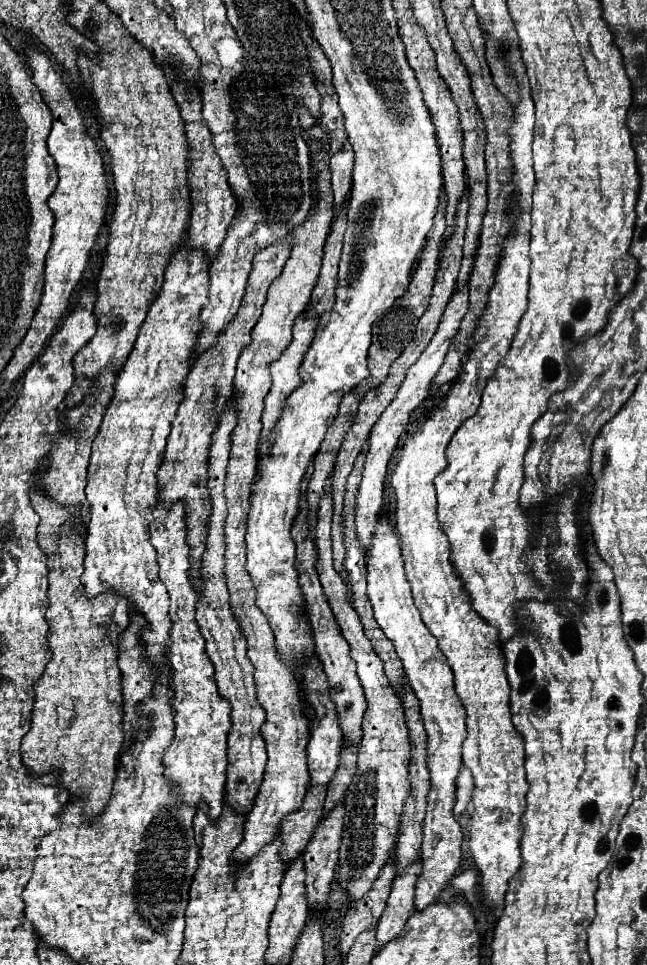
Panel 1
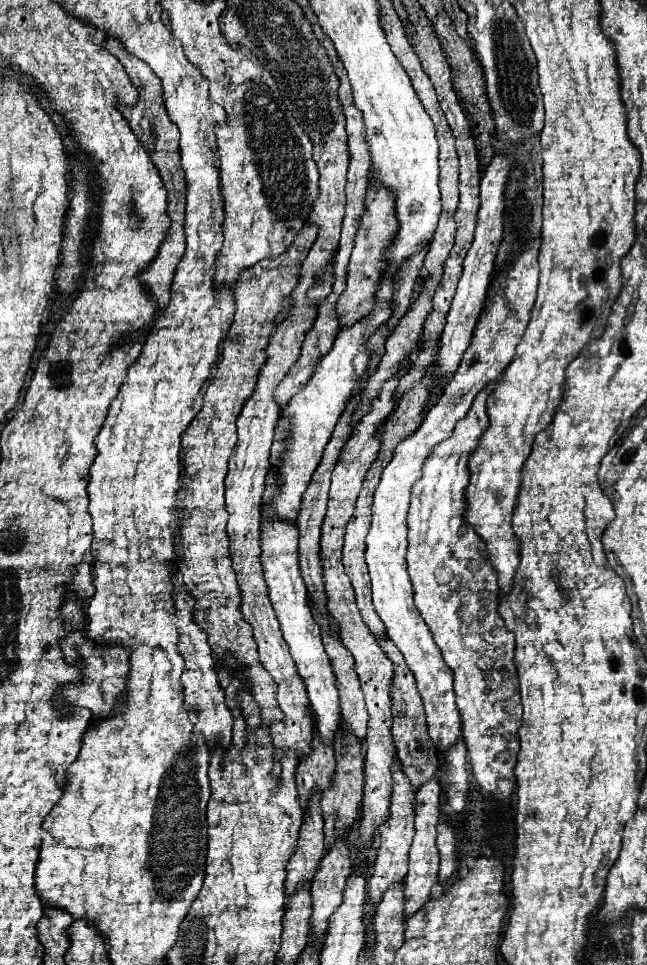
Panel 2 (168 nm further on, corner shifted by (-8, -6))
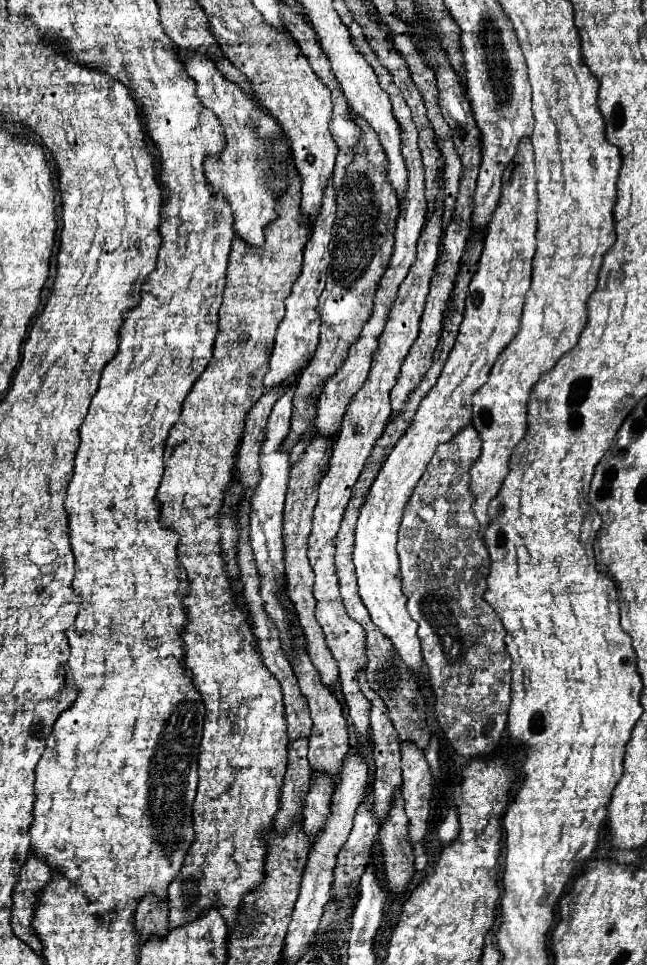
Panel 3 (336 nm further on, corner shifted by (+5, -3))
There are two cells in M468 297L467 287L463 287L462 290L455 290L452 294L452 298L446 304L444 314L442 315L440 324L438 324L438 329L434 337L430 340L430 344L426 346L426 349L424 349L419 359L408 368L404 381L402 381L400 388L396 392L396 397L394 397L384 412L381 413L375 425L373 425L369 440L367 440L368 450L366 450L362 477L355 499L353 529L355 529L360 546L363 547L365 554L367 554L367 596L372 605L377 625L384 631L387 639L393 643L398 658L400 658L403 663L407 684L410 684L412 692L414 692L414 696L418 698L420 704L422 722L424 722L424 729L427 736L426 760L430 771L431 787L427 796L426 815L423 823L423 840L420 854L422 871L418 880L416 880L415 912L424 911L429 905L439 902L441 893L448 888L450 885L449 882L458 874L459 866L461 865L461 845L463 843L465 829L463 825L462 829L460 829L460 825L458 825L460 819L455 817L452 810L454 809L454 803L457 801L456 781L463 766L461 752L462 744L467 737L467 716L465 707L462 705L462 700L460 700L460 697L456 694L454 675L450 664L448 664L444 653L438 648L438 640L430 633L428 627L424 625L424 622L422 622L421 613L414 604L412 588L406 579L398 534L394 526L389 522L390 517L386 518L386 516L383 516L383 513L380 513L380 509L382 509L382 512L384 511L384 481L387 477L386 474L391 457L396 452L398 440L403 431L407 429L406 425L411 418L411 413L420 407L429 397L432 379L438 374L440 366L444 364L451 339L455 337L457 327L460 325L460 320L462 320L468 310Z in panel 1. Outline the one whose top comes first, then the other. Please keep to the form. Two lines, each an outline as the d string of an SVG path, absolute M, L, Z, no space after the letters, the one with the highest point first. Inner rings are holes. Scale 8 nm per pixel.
M463 287L462 290L455 290L452 294L452 298L446 304L444 314L434 337L430 340L430 344L426 346L419 359L408 368L404 381L402 381L400 388L396 392L396 397L381 413L380 418L378 418L371 429L369 440L367 440L368 450L366 450L365 454L362 477L360 485L358 485L358 492L356 492L353 524L358 542L363 547L365 554L369 551L369 546L376 532L376 525L383 516L383 513L380 513L380 509L382 509L382 512L384 511L384 481L387 477L386 474L391 457L396 452L396 445L398 445L400 436L407 429L406 425L411 418L411 413L429 397L432 379L438 374L440 366L444 364L451 339L455 337L460 320L462 320L468 310L468 297L467 287Z
M382 516L377 525L369 551L367 553L367 596L372 605L374 618L380 629L384 631L387 639L389 639L394 649L403 663L404 672L407 677L407 684L410 684L414 696L418 698L420 704L420 712L424 729L427 736L426 760L430 771L430 791L427 796L426 815L423 823L423 840L421 846L421 865L422 871L416 880L415 886L415 912L424 911L429 905L439 902L439 897L448 886L449 882L458 874L461 865L461 845L463 843L463 834L465 829L462 825L458 825L458 817L453 813L456 797L456 781L460 775L463 766L462 760L462 744L467 737L466 729L466 713L462 700L457 696L453 671L446 660L446 656L438 648L438 640L428 627L424 625L421 619L421 613L418 611L412 598L412 588L408 584L404 570L403 559L401 557L401 549L399 546L399 537L394 526L389 522L390 517Z

